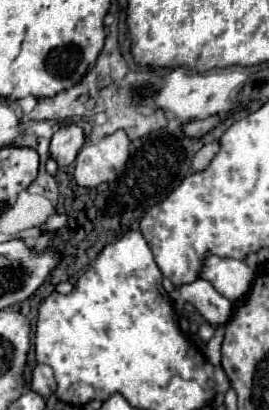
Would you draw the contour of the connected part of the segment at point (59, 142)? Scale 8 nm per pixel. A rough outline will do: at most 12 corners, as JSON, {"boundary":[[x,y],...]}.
{"boundary":[[70,124],[54,132],[50,158],[70,166],[84,146],[84,132]]}

